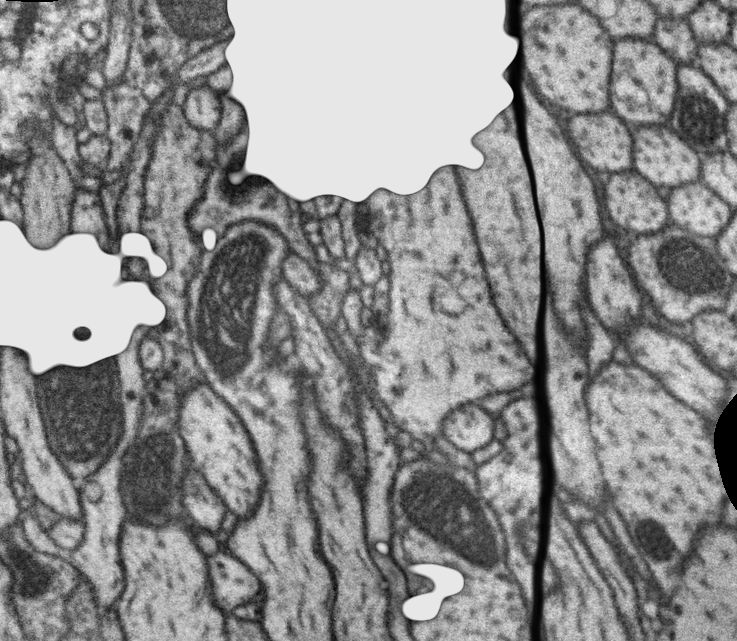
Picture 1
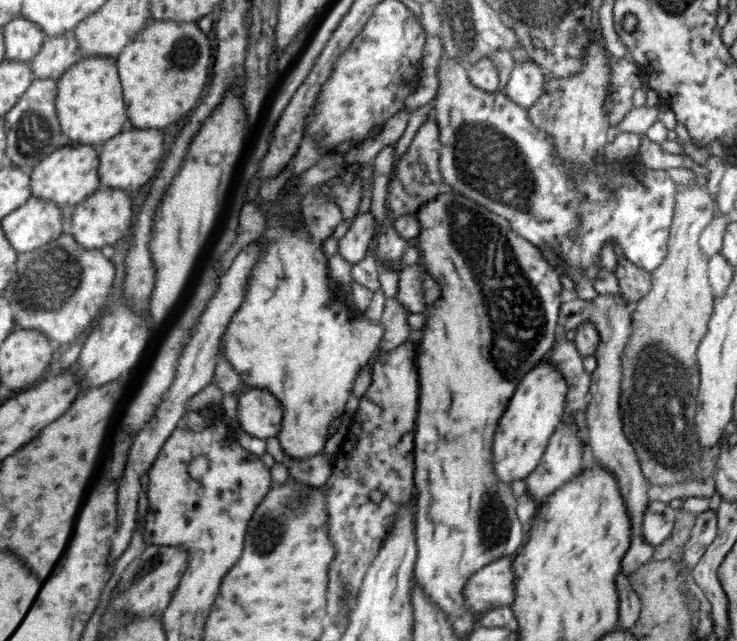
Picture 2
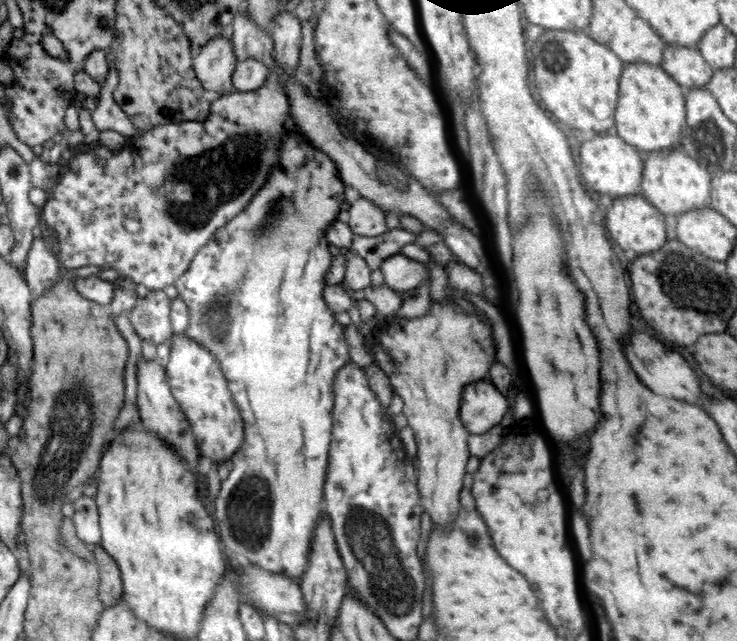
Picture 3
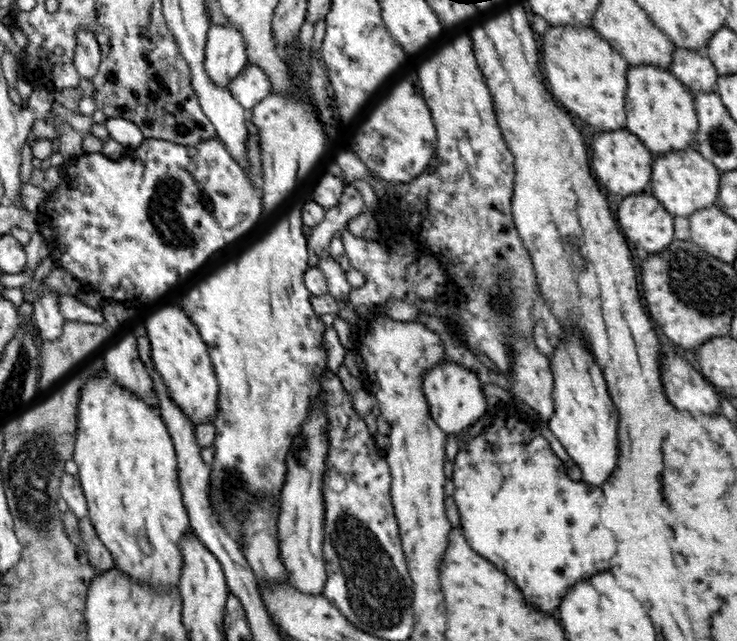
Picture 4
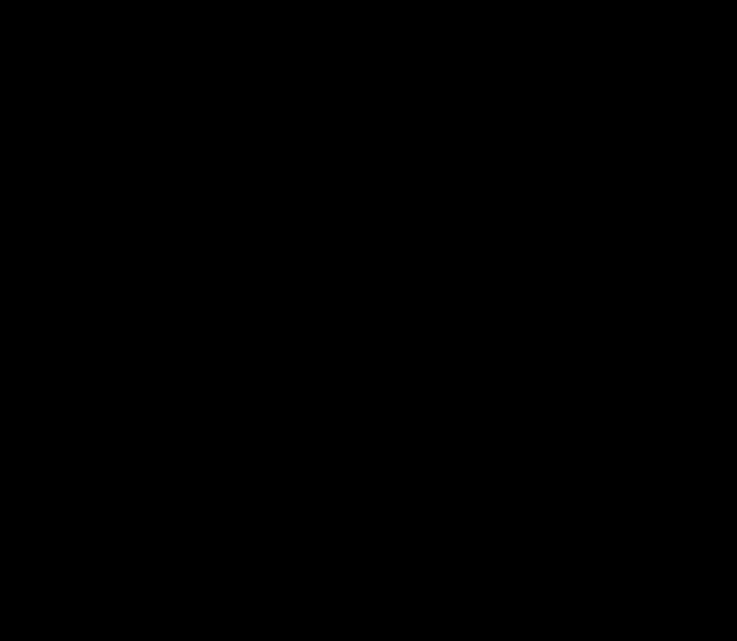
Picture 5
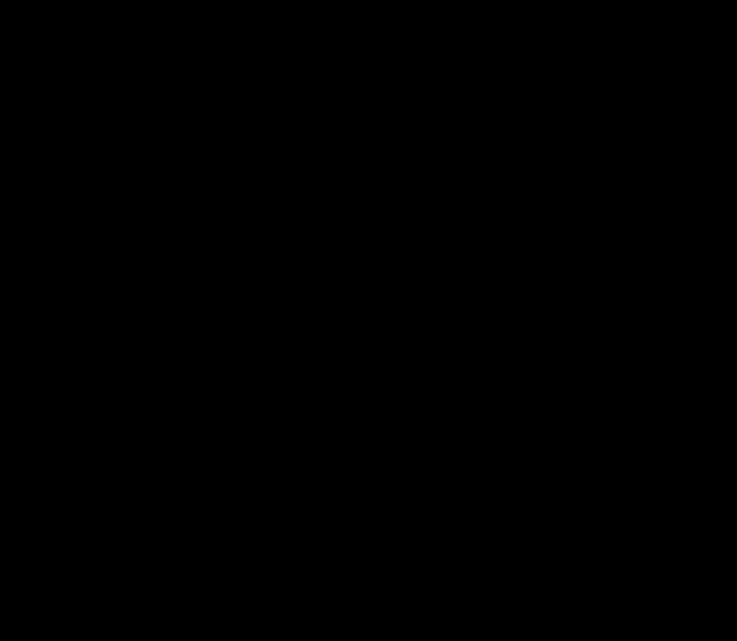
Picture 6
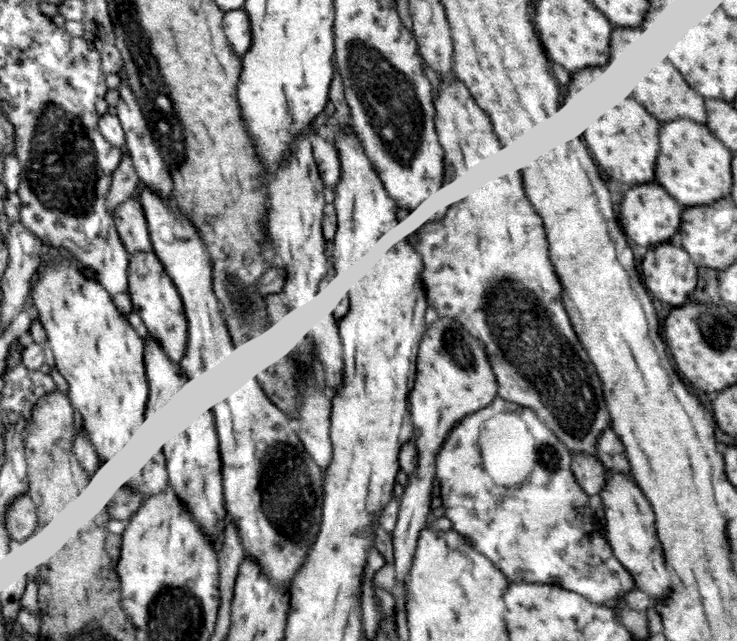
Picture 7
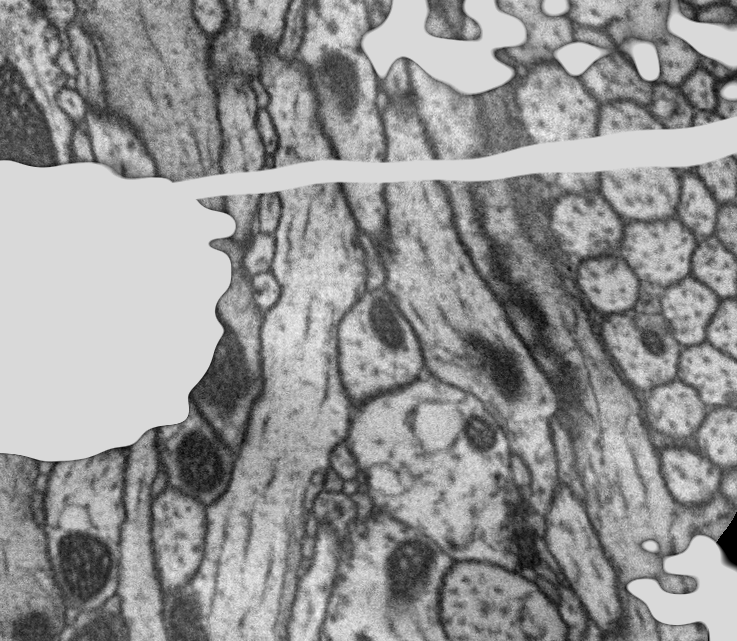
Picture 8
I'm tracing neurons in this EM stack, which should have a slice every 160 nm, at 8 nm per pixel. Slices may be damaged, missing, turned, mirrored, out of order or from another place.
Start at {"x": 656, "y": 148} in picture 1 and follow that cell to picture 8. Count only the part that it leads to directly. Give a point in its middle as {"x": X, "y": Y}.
{"x": 658, "y": 253}

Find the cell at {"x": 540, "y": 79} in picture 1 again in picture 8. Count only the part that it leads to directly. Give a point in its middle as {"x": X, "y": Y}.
{"x": 558, "y": 113}

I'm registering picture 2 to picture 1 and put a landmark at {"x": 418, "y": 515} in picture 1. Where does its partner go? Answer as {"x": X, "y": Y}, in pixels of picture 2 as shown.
{"x": 321, "y": 511}

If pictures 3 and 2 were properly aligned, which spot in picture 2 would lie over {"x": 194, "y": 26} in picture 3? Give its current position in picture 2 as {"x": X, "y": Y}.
{"x": 541, "y": 22}

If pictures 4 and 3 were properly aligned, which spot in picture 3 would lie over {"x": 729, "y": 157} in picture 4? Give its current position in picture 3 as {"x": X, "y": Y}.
{"x": 725, "y": 168}

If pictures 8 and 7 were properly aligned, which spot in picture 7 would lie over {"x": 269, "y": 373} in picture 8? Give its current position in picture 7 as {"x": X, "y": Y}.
{"x": 343, "y": 386}

